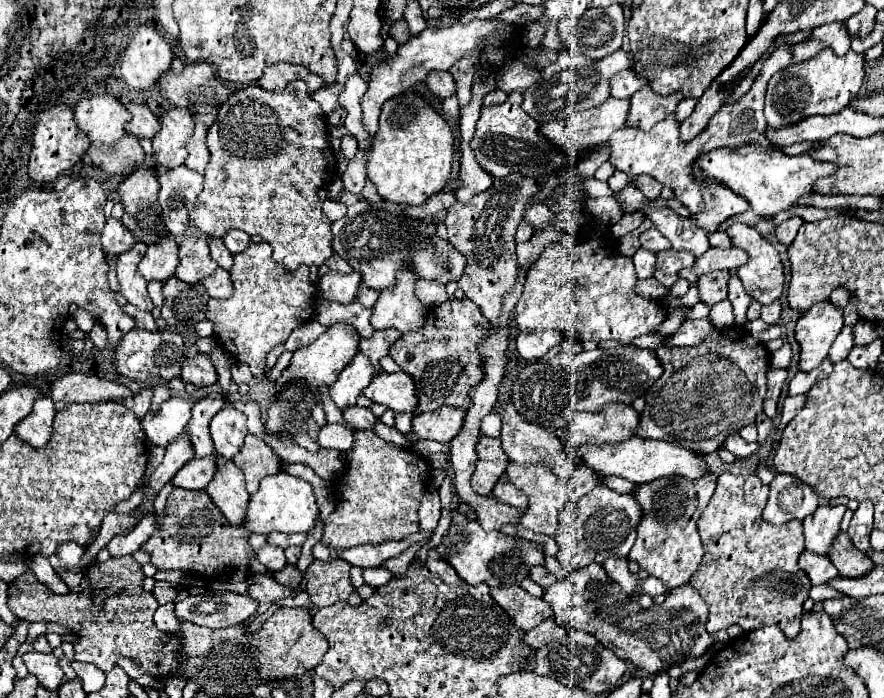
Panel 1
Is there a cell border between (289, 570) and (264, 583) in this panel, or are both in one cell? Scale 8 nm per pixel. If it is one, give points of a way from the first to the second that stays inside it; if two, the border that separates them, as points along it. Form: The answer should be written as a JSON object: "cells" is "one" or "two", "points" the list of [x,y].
{"cells":"two","points":[[273,574],[274,579],[280,585],[292,591],[298,591],[304,581]]}

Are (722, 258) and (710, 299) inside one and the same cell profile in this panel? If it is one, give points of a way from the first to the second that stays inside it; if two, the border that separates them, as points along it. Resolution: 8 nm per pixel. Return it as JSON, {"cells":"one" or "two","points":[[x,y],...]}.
{"cells":"two","points":[[698,281],[698,279],[700,279],[702,275],[708,274],[712,271],[728,270],[730,272]]}

